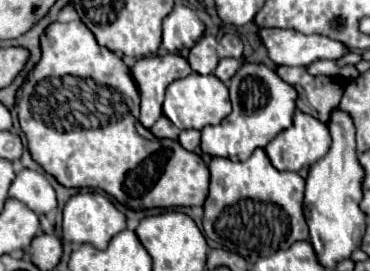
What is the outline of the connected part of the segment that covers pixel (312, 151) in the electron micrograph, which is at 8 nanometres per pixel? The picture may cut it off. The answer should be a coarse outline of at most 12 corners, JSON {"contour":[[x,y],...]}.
{"contour":[[296,110],[264,150],[274,168],[298,172],[328,148],[328,126]]}

